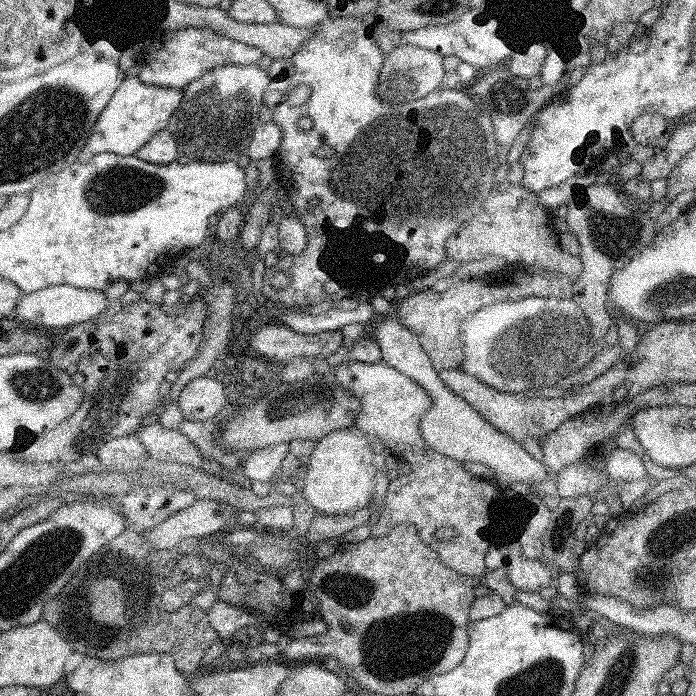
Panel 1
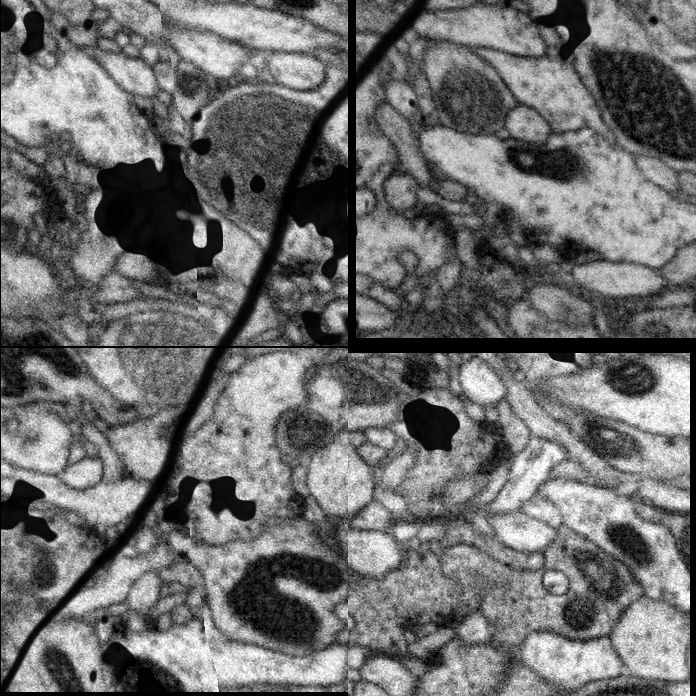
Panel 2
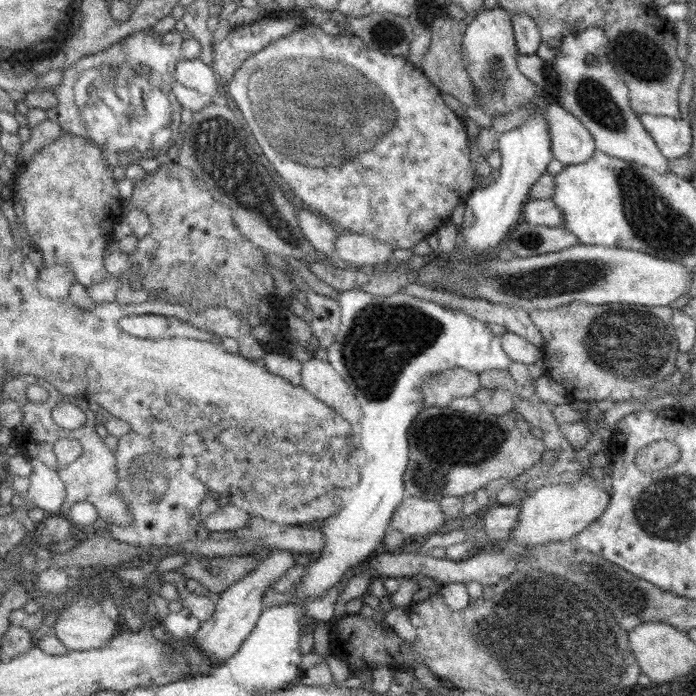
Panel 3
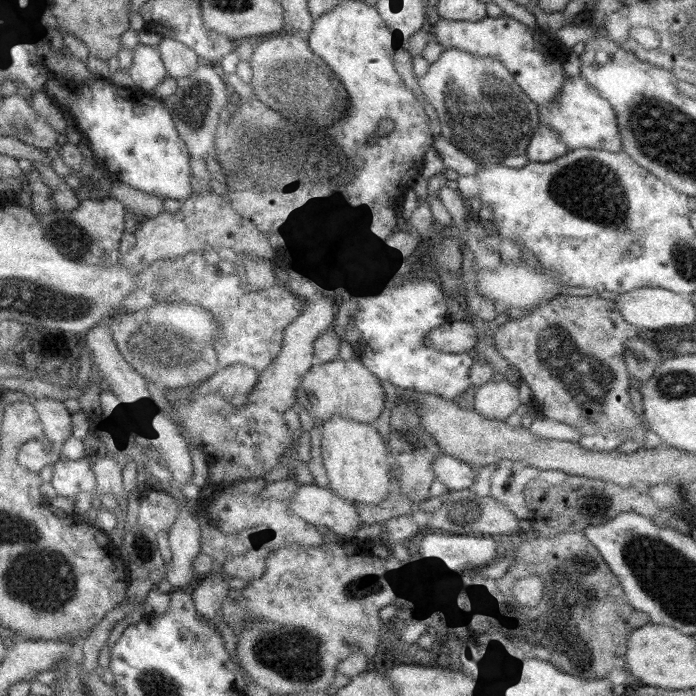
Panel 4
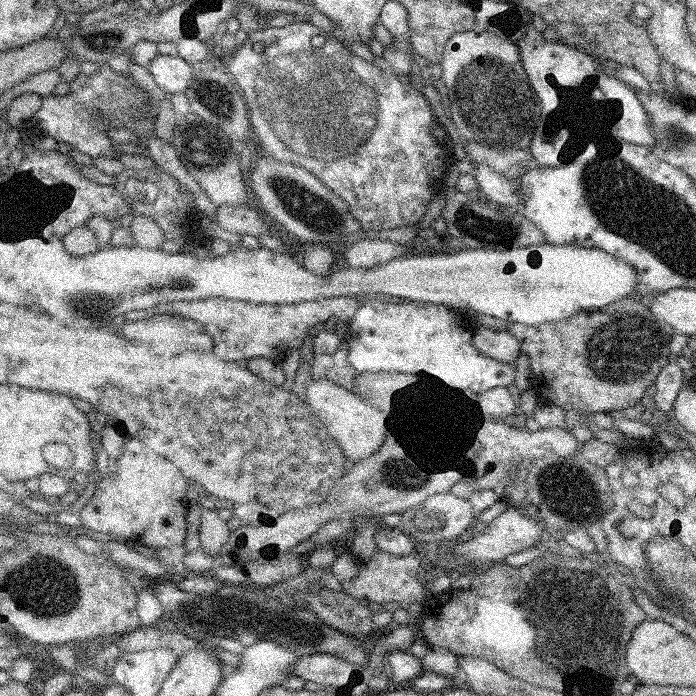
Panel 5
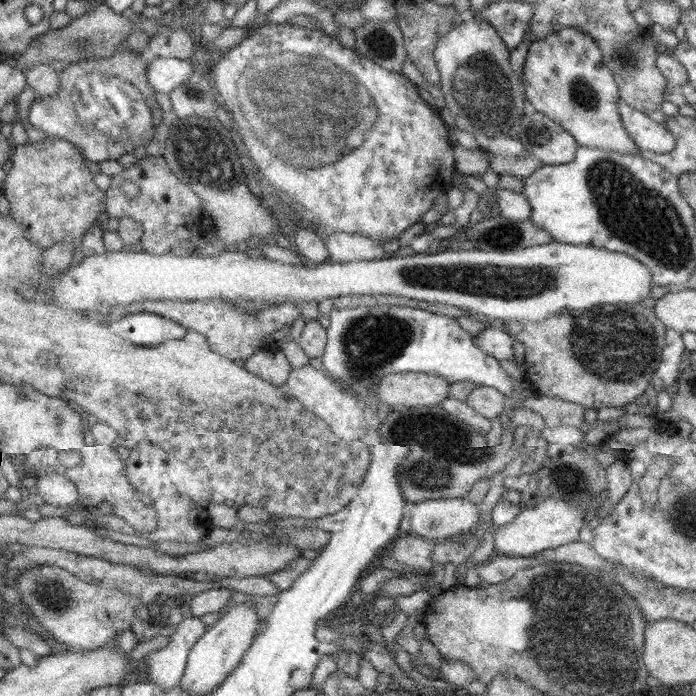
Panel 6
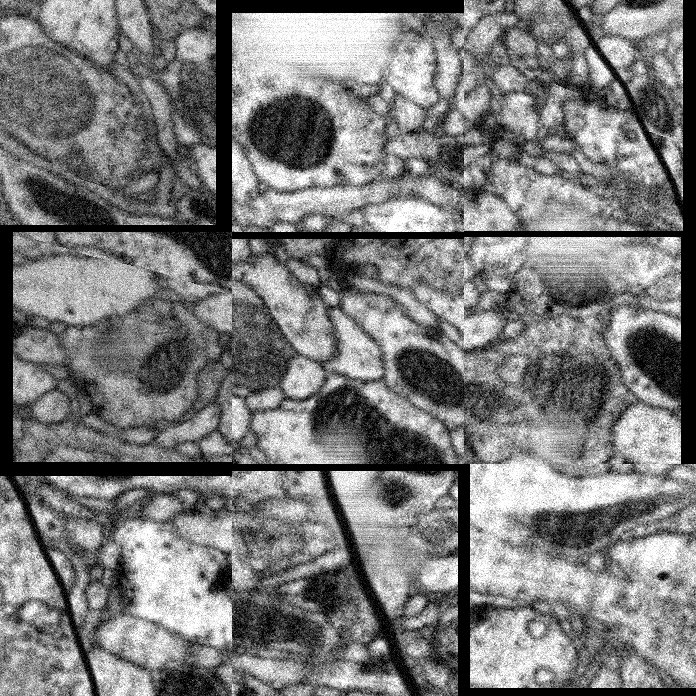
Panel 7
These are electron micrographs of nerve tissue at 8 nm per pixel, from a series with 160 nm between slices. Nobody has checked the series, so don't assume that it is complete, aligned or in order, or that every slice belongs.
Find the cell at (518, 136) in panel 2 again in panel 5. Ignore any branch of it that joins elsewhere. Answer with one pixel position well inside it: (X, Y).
(554, 145)

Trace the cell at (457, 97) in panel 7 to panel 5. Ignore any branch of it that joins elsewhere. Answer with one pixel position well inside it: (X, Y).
(213, 533)

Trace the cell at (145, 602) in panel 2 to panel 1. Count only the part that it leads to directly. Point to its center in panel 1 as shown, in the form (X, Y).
(532, 575)

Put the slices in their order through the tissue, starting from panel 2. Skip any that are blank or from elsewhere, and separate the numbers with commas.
2, 1, 4, 7, 5, 6, 3

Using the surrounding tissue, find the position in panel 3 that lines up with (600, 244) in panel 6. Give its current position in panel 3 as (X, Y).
(612, 244)

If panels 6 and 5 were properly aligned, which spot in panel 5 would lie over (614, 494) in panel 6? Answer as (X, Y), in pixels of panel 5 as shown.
(602, 494)

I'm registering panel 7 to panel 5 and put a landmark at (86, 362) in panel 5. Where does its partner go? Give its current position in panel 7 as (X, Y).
(579, 584)

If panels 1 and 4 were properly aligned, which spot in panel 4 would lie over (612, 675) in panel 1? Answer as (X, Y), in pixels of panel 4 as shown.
(83, 675)

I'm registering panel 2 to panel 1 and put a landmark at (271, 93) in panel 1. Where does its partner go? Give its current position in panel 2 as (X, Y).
(413, 62)

